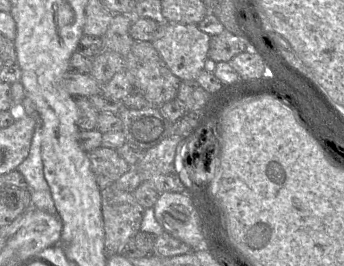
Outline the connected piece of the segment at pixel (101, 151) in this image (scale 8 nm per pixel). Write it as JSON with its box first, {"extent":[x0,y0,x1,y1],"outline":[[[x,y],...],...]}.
{"extent":[88,147,130,190],"outline":[[[99,147],[88,153],[92,172],[102,190],[114,184],[130,169],[130,165],[111,148]]]}

